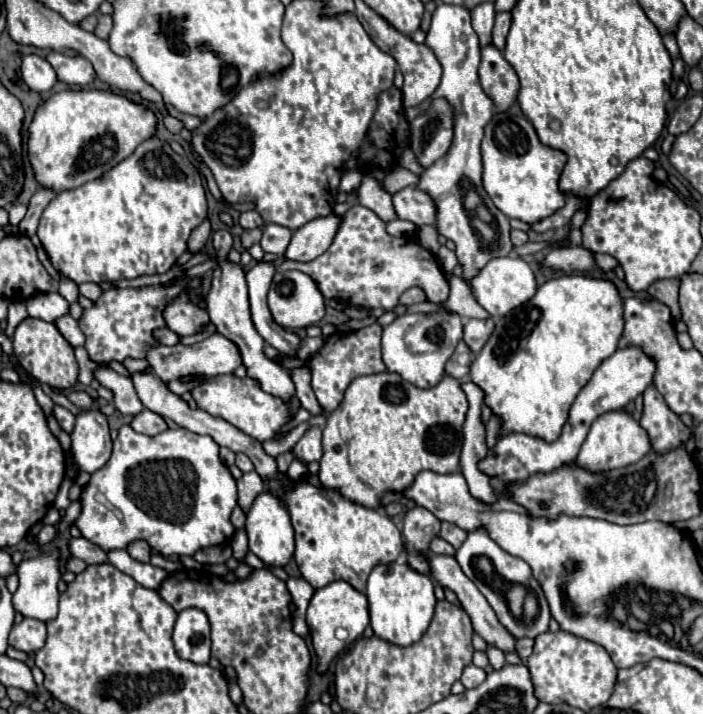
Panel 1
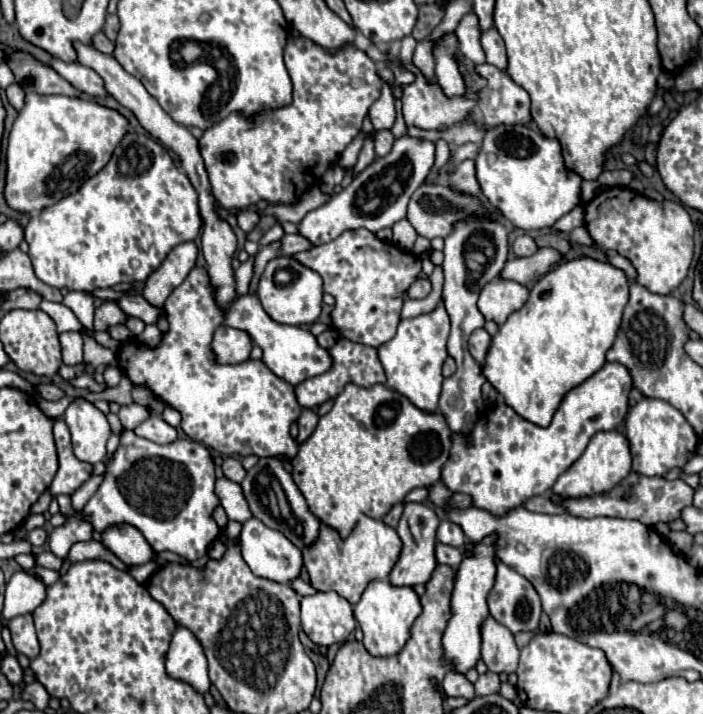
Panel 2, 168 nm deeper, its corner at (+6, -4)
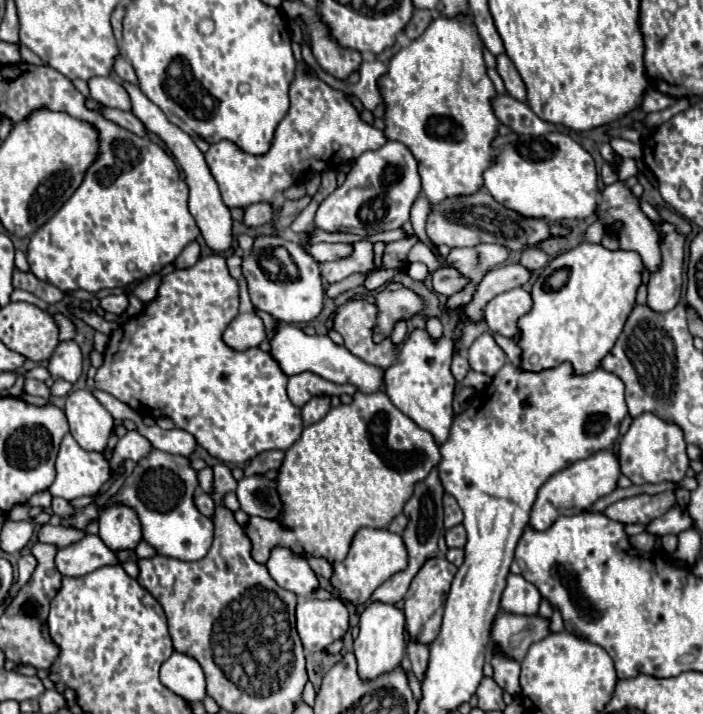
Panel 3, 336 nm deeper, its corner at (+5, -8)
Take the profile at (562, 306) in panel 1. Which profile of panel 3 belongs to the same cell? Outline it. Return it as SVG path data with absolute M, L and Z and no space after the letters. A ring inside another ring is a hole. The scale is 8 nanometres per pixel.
M582 243L556 259L538 275L532 285L532 309L518 319L518 337L514 339L522 349L520 369L528 373L540 373L554 369L564 361L570 361L574 375L588 375L598 369L602 359L614 347L632 307L636 301L636 289L642 281L642 259L632 251L608 251L602 245Z

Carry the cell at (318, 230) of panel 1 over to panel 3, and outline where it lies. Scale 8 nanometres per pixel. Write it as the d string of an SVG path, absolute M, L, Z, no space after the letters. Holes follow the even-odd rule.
M388 141L378 151L366 151L352 163L342 187L320 203L314 215L314 227L328 233L354 233L360 237L400 229L410 219L410 209L420 191L418 161L412 151L398 141Z

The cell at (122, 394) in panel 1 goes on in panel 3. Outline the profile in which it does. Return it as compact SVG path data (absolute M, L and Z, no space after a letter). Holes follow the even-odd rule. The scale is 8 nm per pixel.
M134 429L134 431L128 431L114 447L114 455L112 455L112 471L118 469L124 461L138 461L142 457L146 457L148 453L152 451L152 445Z

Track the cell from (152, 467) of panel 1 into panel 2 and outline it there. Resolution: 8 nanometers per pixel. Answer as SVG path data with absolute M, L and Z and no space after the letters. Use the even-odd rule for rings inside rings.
M123 431L121 445L115 451L113 461L107 463L105 479L97 489L97 493L83 507L83 515L99 533L105 531L111 523L113 525L129 523L143 533L143 537L147 539L147 543L153 547L155 553L173 551L187 561L195 561L209 553L211 543L217 539L221 531L211 517L213 509L219 505L213 485L215 485L215 467L209 449L205 445L191 439L177 439L169 445L159 445L143 437L137 437L133 431Z

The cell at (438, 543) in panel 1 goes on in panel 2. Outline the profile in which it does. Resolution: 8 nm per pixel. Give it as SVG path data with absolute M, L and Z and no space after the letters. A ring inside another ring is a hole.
M437 543L435 555L437 555L437 561L439 561L439 563L451 565L453 569L457 569L459 563L461 563L461 559L463 559L463 551L461 551L461 549L451 547L451 545L443 545L443 543Z

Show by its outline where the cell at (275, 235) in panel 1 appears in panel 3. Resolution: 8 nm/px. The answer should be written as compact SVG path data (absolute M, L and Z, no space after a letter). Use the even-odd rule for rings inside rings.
M314 243L314 245L304 245L304 251L308 255L312 255L318 263L322 263L322 261L342 259L344 255L350 253L350 245L346 245L346 243Z

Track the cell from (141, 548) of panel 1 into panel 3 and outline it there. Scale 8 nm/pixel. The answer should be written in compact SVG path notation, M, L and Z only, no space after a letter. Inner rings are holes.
M108 507L100 519L100 539L104 545L118 553L118 551L134 551L142 541L140 521L130 507Z

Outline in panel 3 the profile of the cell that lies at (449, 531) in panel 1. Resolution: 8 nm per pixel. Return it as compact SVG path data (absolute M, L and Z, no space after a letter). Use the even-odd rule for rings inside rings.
M456 525L446 531L446 545L448 547L464 547L466 543L466 531L462 525Z

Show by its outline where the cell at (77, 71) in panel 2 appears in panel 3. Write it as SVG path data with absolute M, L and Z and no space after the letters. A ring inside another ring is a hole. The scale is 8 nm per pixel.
M92 77L92 79L88 79L88 87L90 87L92 99L104 103L106 107L130 111L128 93L124 91L124 87L120 87L118 79L114 79L114 77Z

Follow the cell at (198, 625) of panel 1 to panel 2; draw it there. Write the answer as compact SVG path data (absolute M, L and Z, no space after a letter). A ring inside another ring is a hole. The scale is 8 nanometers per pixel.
M181 625L173 633L165 667L171 679L183 681L199 693L207 693L211 687L211 681L207 677L207 659L203 655L203 649L199 641L195 639L195 635Z

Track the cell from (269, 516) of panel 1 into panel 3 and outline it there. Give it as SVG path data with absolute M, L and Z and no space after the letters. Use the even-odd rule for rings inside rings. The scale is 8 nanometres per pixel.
M272 547L266 561L270 577L284 589L296 595L312 595L318 587L314 571L308 567L306 559L288 547Z

